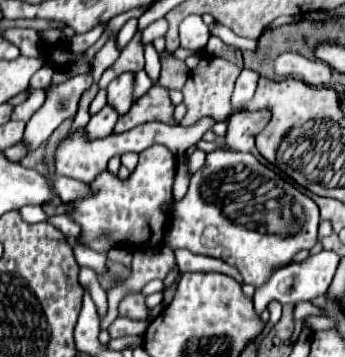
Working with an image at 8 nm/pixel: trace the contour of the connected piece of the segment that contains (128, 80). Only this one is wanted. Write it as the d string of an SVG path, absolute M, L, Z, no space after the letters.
M123 72L107 86L107 104L113 104L117 112L127 112L133 104L133 90L135 90L135 74Z

